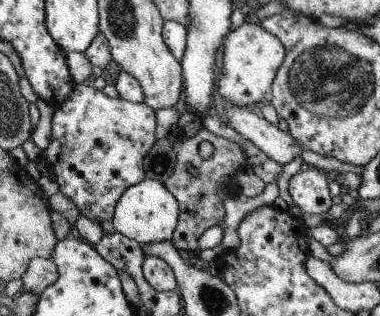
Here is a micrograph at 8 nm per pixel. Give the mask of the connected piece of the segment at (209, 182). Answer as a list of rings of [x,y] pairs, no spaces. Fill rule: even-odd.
[[[204,128],[200,129],[195,135],[183,140],[169,137],[172,151],[176,163],[172,174],[162,182],[164,189],[172,195],[172,199],[178,203],[178,218],[174,232],[172,233],[171,244],[177,250],[194,251],[197,248],[199,237],[214,225],[222,222],[225,215],[222,201],[217,195],[224,193],[229,195],[231,192],[237,192],[235,175],[246,167],[246,155],[235,142],[230,142],[223,137],[216,137]],[[207,141],[212,146],[212,153],[209,158],[203,159],[198,154],[200,142]],[[187,166],[196,170],[196,175],[192,175]],[[242,169],[242,170],[241,170]]]

